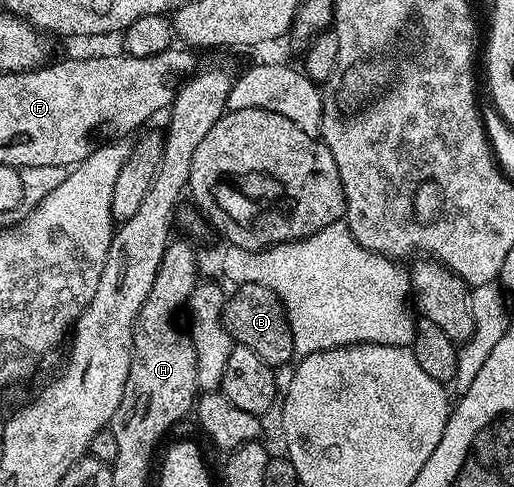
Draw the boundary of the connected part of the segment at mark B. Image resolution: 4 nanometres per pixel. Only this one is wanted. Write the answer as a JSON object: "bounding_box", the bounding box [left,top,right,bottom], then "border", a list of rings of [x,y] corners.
{"bounding_box":[222,283,294,367],"border":[[[257,283],[238,286],[234,292],[226,298],[222,316],[223,325],[234,344],[249,347],[249,351],[254,351],[266,365],[272,367],[280,367],[290,357],[294,358],[293,331],[279,296],[269,291],[269,287]]]}

